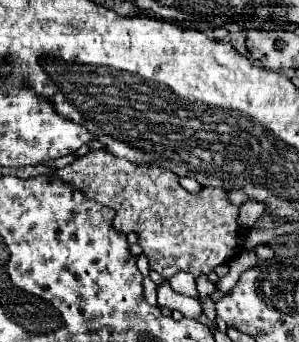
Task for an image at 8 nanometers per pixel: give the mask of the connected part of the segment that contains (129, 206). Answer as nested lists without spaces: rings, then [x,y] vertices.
[[[106,149],[90,151],[84,157],[78,157],[64,169],[58,169],[52,177],[68,183],[72,189],[78,187],[88,199],[112,207],[116,211],[112,223],[114,229],[126,235],[136,233],[138,245],[150,261],[150,269],[158,271],[164,279],[170,279],[178,271],[192,273],[194,277],[206,275],[210,269],[230,261],[240,251],[240,227],[236,221],[238,207],[228,203],[226,191],[206,187],[198,195],[192,195],[178,183],[178,177],[172,171],[162,171],[162,167],[134,167],[134,163],[110,155]]]

